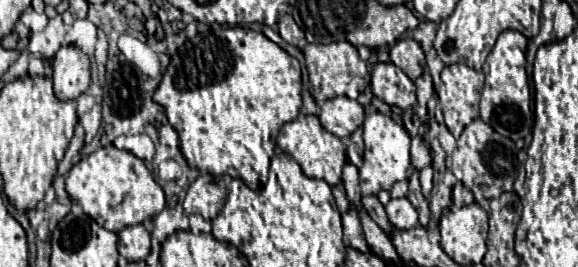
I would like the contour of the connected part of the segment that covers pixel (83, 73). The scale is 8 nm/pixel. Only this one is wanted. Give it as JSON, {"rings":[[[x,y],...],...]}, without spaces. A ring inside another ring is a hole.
{"rings":[[[64,45],[52,63],[54,95],[60,101],[78,99],[90,85],[90,59],[74,45]]]}

